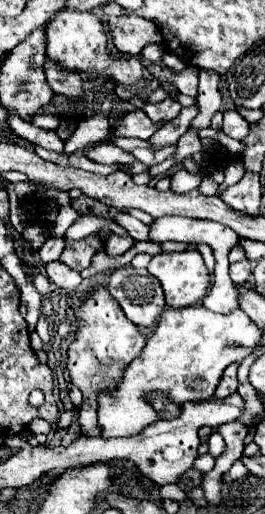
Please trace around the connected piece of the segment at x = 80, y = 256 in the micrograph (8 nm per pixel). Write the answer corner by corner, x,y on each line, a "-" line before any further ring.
88,236
82,240
66,240
64,252
60,256
62,262
66,262
72,270
80,272
90,266
92,256
104,246
104,242
98,236

